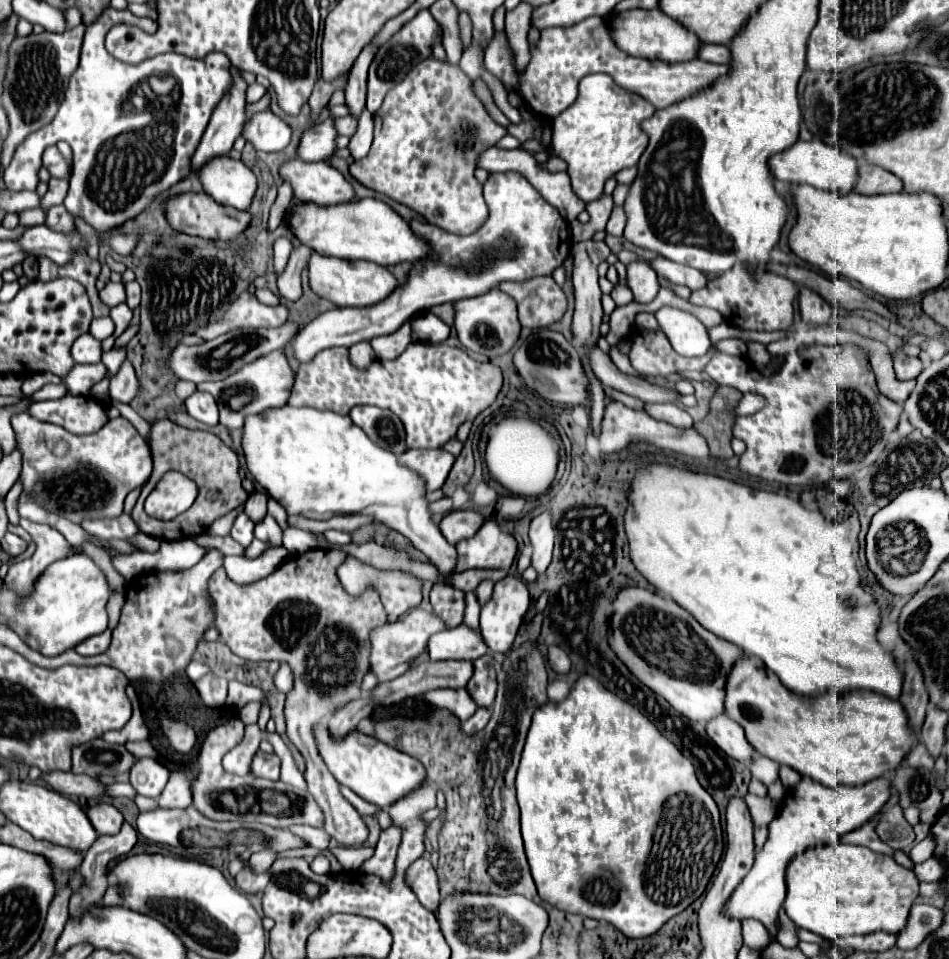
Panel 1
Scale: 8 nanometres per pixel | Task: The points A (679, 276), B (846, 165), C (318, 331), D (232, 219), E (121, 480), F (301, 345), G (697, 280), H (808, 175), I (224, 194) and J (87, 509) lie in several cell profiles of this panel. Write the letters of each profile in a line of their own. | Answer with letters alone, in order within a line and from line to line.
A G
B H
C F
D
E J
I

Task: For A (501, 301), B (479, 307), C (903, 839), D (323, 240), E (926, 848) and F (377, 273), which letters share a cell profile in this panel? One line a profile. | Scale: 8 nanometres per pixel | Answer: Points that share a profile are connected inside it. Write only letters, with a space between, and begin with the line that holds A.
A B
C
D
E
F

